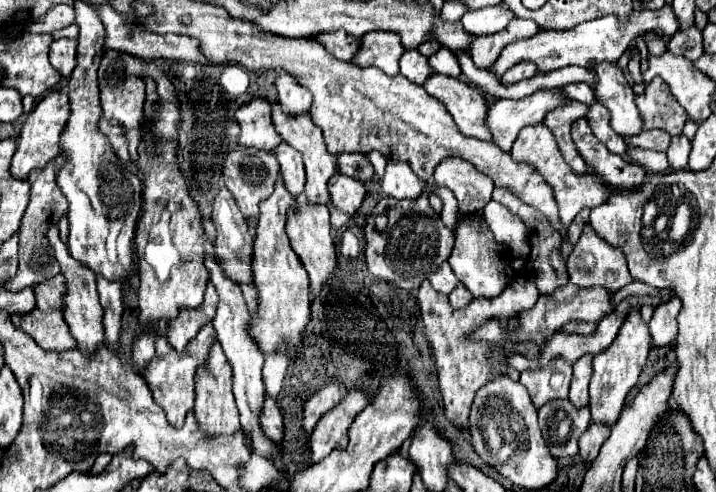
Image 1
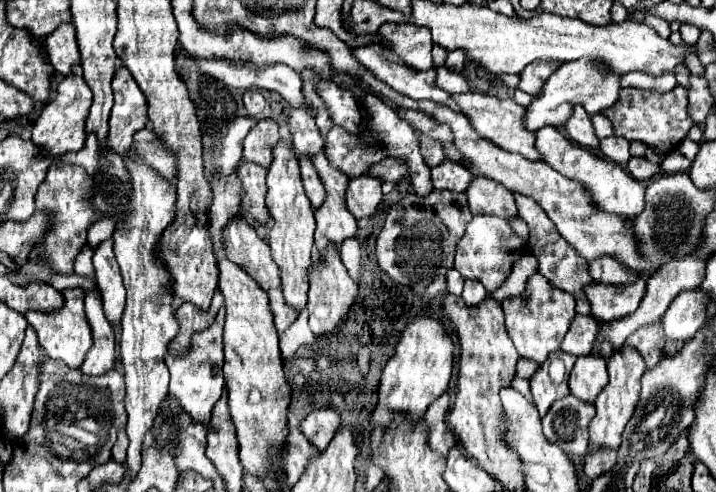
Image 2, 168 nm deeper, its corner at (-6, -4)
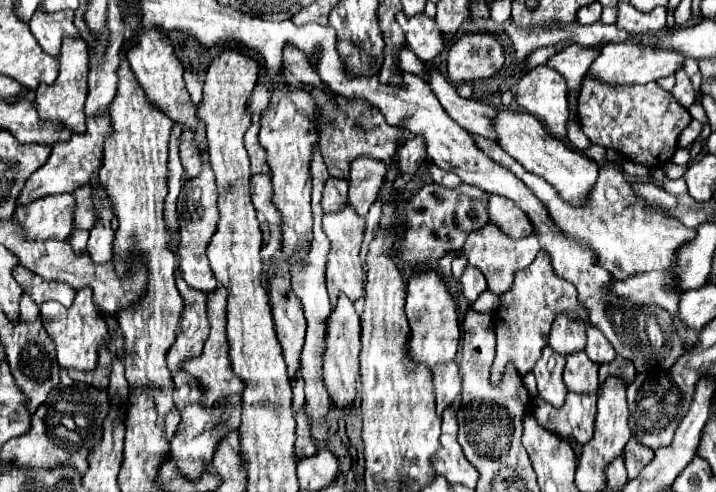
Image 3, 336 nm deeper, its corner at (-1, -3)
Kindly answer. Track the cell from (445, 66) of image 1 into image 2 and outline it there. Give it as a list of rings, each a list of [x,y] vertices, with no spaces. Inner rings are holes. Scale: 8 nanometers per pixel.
[[[450,52],[446,58],[446,68],[452,72],[460,72],[464,66],[464,54],[462,52]]]

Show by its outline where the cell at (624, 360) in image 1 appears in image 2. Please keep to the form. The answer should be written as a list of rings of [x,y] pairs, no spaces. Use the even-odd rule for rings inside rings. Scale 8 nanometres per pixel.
[[[622,346],[620,350],[616,350],[606,362],[608,362],[610,380],[594,402],[596,416],[590,422],[590,448],[592,450],[602,448],[602,446],[616,450],[620,446],[624,426],[634,416],[636,404],[638,404],[638,398],[640,398],[640,378],[646,372],[646,362],[644,362],[642,354],[636,348],[630,348],[630,346]]]

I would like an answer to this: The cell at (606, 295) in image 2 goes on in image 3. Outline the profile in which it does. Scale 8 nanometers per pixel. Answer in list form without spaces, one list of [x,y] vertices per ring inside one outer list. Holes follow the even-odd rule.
[[[649,271],[633,275],[625,281],[615,281],[611,289],[619,297],[625,297],[637,305],[655,303],[667,309],[671,315],[677,313],[679,295],[681,295],[681,293],[665,293],[665,271]]]

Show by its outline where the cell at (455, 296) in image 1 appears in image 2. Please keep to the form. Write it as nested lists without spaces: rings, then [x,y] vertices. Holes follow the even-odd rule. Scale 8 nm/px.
[[[466,280],[462,298],[464,298],[464,302],[466,302],[468,306],[476,306],[476,304],[480,304],[486,296],[488,296],[488,292],[482,288],[482,284],[480,284],[478,280]]]

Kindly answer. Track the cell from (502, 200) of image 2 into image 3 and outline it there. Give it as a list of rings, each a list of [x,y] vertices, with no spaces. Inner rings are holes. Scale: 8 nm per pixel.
[[[491,195],[489,215],[491,215],[491,221],[497,223],[499,229],[513,239],[521,239],[533,233],[533,223],[529,221],[529,217],[525,217],[525,213],[507,197]]]

